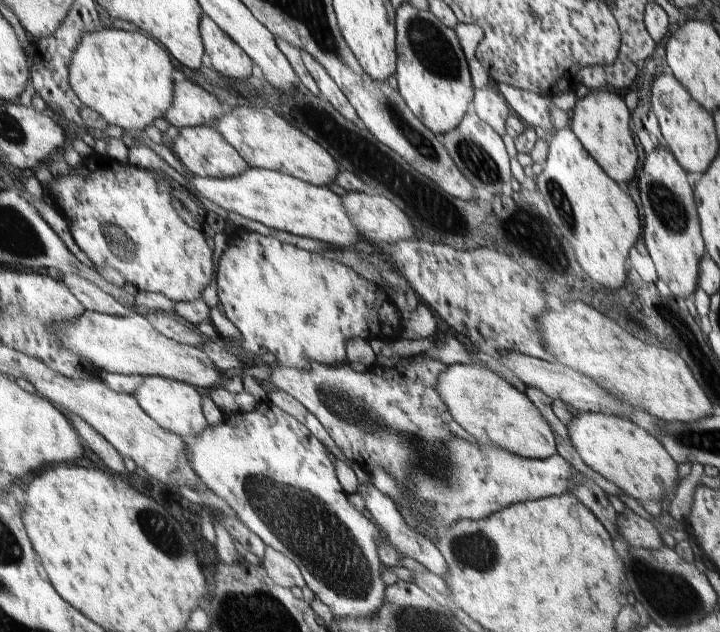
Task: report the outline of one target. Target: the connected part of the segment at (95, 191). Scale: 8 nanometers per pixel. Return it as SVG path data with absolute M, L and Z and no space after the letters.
M91 154L69 174L53 174L51 180L41 186L43 194L49 194L57 214L65 218L69 234L87 258L89 266L117 270L125 282L133 284L139 292L163 294L177 302L199 300L199 292L211 280L211 250L203 240L203 232L187 226L171 206L171 188L155 180L147 170L131 166L129 162L115 162L109 156Z

